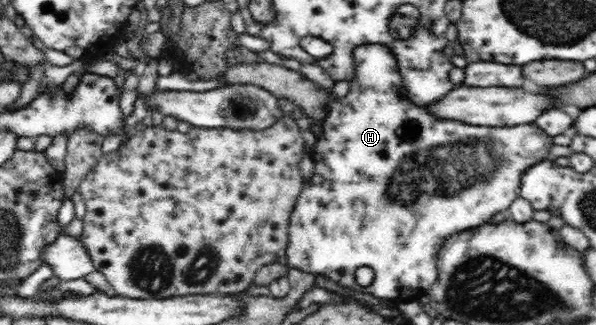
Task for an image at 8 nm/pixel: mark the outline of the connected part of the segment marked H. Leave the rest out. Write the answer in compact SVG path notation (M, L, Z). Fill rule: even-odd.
M367 43L355 47L353 54L355 76L349 83L350 90L332 104L322 132L308 152L313 160L315 176L305 180L303 191L291 213L290 239L285 255L289 267L310 274L320 273L341 287L357 289L377 299L418 301L438 278L436 263L439 250L443 247L441 243L455 233L489 223L491 217L501 211L508 211L511 203L520 197L524 173L548 161L547 157L555 143L536 123L523 123L515 127L475 127L459 121L431 119L425 111L399 99L403 84L398 74L398 63L389 47ZM453 175L459 183L471 189L459 193L455 189ZM359 267L371 267L374 271L374 280L366 288L355 282L355 271ZM338 270L344 271L344 274L339 275Z

